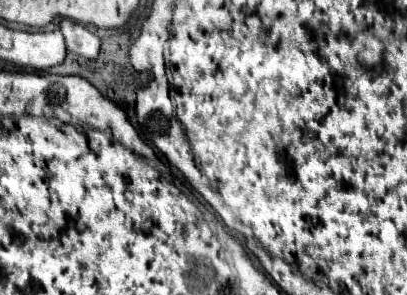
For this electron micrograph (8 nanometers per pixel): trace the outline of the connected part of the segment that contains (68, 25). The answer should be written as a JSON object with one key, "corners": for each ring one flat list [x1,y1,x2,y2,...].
{"corners":[[69,19,61,21,61,33,65,35,65,45,69,47,69,53,75,53,85,59,97,59,101,39,95,33]]}

